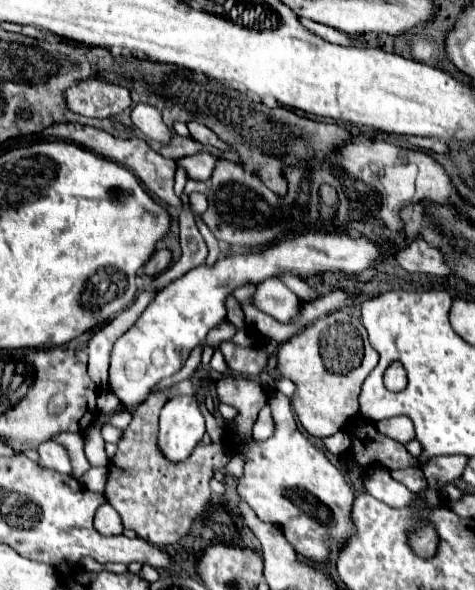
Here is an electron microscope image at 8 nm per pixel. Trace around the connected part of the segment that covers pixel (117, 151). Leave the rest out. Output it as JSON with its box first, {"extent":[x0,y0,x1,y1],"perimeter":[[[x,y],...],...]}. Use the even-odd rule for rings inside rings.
{"extent":[44,123,182,208],"perimeter":[[[60,123],[60,125],[48,127],[44,131],[44,137],[60,139],[60,141],[72,141],[72,143],[78,143],[78,145],[90,149],[92,153],[96,153],[96,155],[100,155],[104,159],[114,159],[116,163],[120,163],[126,169],[130,169],[138,179],[142,179],[144,187],[150,189],[160,201],[164,201],[164,203],[168,203],[169,206],[174,208],[182,207],[182,201],[175,195],[173,188],[174,175],[177,169],[176,161],[164,159],[160,153],[152,151],[144,139],[139,139],[138,137],[122,139],[114,137],[114,135],[106,133],[106,131],[100,131],[96,127],[88,127],[88,125],[80,125],[80,123]]]}

